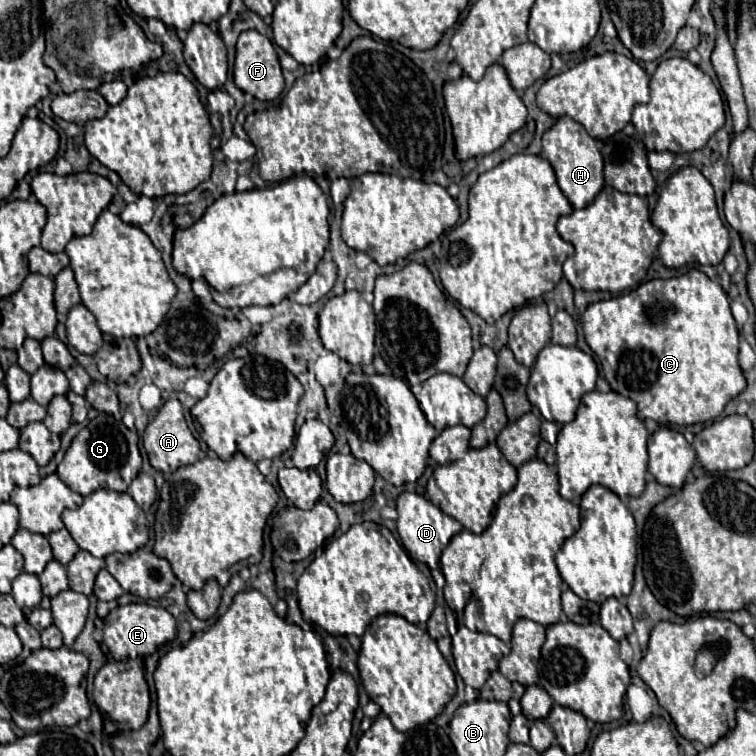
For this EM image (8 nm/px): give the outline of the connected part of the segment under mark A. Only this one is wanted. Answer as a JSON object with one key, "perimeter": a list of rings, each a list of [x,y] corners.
{"perimeter":[[[169,398],[161,410],[157,412],[157,416],[147,424],[147,430],[143,434],[143,448],[149,456],[149,462],[155,470],[159,472],[173,472],[177,470],[179,466],[185,466],[185,464],[193,464],[199,460],[199,442],[193,438],[191,430],[187,428],[187,422],[183,418],[183,408],[181,408],[181,402],[177,398]]]}

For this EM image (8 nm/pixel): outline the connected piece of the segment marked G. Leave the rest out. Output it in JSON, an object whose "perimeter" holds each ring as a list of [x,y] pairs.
{"perimeter":[[[99,414],[73,438],[63,462],[57,466],[59,478],[81,496],[87,496],[97,488],[125,492],[139,472],[141,454],[137,432],[129,430],[123,422],[113,420],[109,414]]]}

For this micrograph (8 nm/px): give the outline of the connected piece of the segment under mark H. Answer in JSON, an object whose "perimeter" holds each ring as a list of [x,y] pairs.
{"perimeter":[[[569,116],[557,118],[557,122],[543,134],[543,156],[549,160],[557,174],[557,184],[569,198],[573,208],[585,208],[603,188],[603,158],[595,146],[595,140],[587,130]]]}

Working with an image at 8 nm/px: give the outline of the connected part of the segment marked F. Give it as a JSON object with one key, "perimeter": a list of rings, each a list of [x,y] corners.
{"perimeter":[[[245,30],[245,34],[237,40],[237,56],[233,66],[233,80],[235,86],[243,92],[249,92],[251,96],[259,100],[275,100],[283,92],[283,74],[277,52],[271,44],[271,40],[263,34],[257,34],[257,30]]]}

